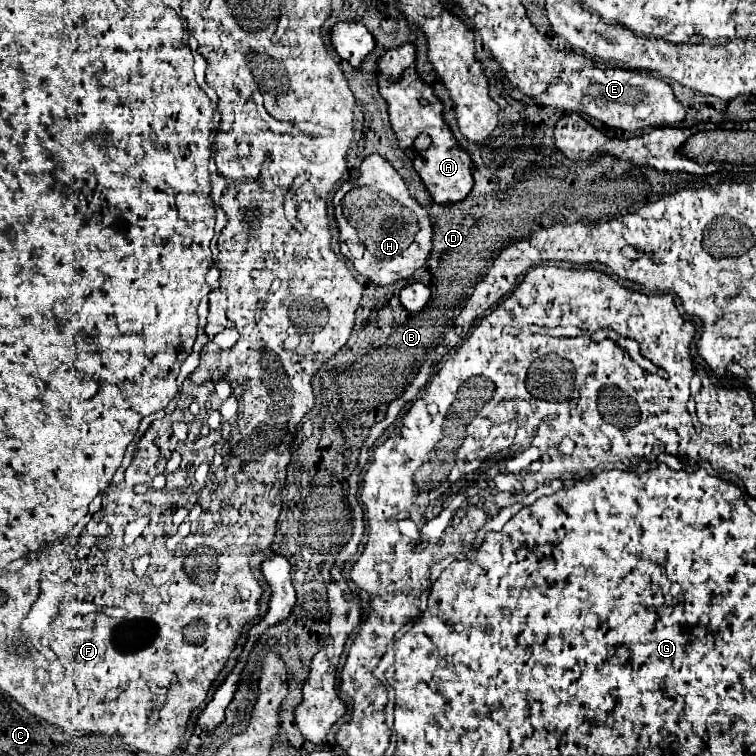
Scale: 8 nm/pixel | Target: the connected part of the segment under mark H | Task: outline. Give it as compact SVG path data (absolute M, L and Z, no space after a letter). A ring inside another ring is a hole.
M369 154L361 162L359 178L341 182L333 196L333 210L339 228L341 254L373 284L387 286L395 284L397 280L407 280L425 264L431 252L433 236L429 214L409 194L397 170L383 156ZM349 244L361 244L365 248L363 258L353 258Z

